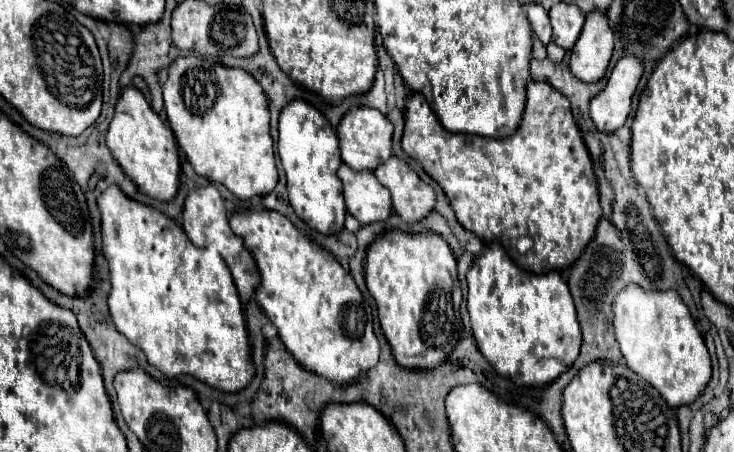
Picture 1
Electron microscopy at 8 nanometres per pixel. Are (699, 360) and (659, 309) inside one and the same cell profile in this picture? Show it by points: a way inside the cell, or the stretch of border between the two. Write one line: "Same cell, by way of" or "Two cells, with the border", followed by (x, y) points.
Same cell, by way of (678, 355), (671, 325)

